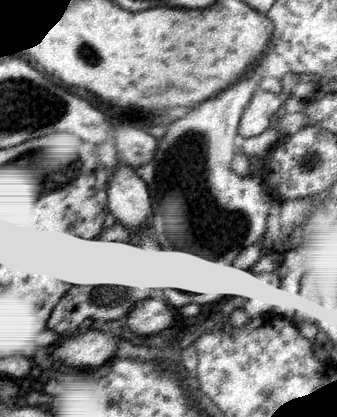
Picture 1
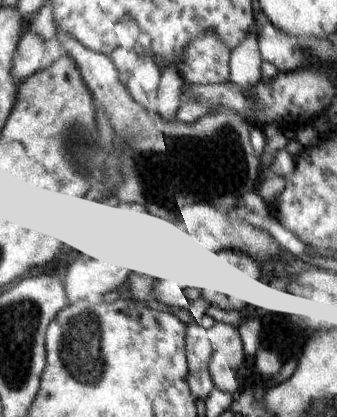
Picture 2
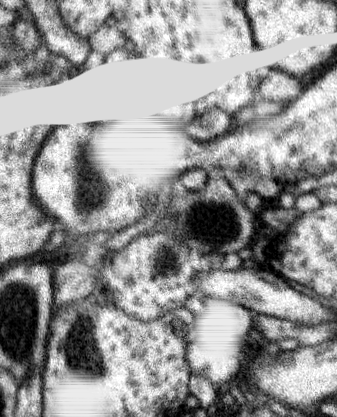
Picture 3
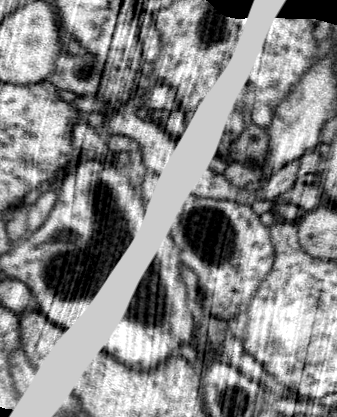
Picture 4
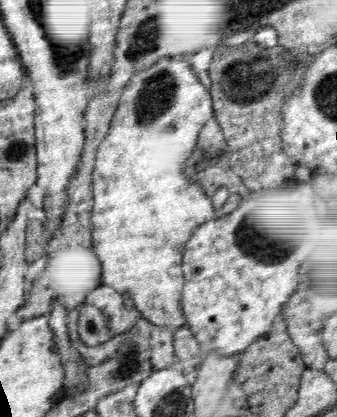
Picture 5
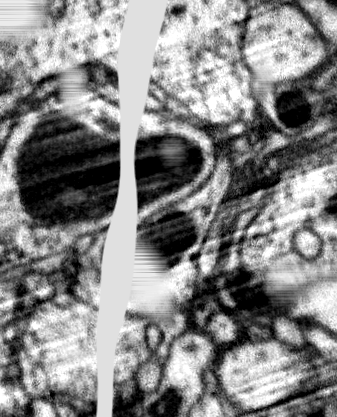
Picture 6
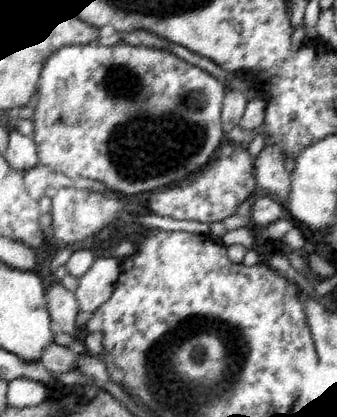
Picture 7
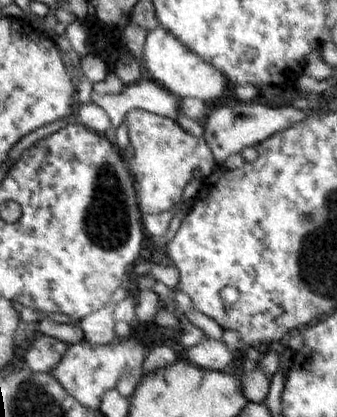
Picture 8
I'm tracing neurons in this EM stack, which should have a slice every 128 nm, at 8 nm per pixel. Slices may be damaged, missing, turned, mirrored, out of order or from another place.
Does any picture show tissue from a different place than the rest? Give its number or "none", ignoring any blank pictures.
5

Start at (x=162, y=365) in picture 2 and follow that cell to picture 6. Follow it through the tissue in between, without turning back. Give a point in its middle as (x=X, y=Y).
(x=73, y=356)

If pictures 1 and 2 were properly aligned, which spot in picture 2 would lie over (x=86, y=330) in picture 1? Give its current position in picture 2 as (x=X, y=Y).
(x=214, y=328)

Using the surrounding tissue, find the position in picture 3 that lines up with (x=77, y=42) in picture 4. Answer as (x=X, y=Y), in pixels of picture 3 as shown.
(x=300, y=100)

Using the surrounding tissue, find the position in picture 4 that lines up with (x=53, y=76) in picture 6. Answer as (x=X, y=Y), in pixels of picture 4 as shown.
(x=10, y=268)

